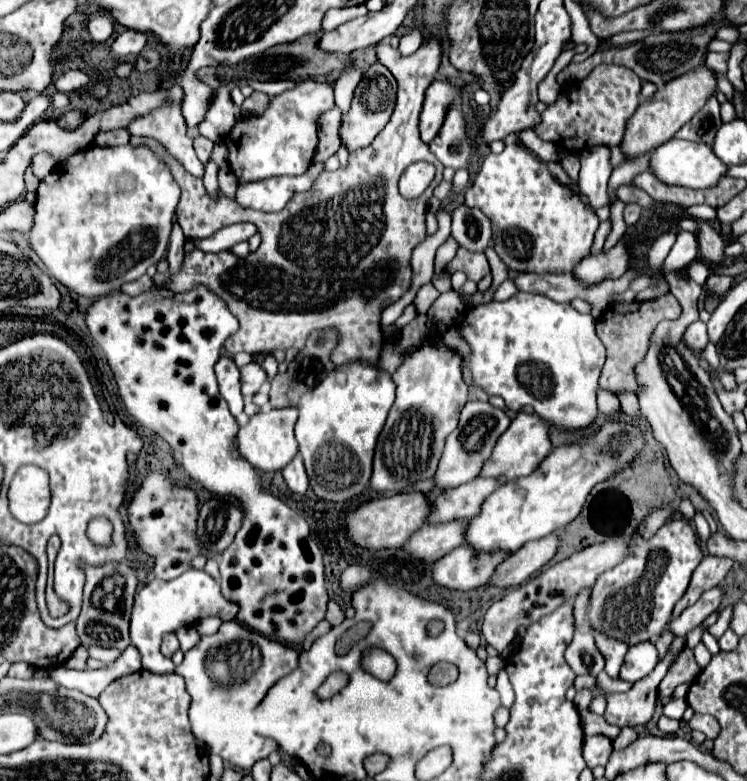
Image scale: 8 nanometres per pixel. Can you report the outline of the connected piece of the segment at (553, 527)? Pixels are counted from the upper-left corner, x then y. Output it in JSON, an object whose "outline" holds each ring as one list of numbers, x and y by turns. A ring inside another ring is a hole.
{"outline":[[621,420,605,422,595,436,587,436,579,444,553,448,533,474,501,484,501,488,485,500,479,516,469,520,467,542,479,550,515,552,525,542,545,538,565,528,577,518,577,512,581,512,593,484,605,482,609,476,621,472,641,448,645,448,641,428]]}

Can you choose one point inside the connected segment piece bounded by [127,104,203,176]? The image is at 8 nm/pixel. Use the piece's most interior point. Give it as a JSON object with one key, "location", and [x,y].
{"location":[166,125]}

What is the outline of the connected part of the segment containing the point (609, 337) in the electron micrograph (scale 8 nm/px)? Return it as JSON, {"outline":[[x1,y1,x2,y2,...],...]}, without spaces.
{"outline":[[663,294,655,300,647,300,647,302,629,302,629,304,615,304,609,310,603,312,601,318,595,320,597,326,597,336,601,338,601,342,607,348,607,362,601,370,601,378,599,378,599,386,611,392,619,392,619,390,635,390,635,376,633,376,633,366,637,362,643,360,647,348,649,348,649,336,653,332,653,328,661,322,661,320,675,320,677,316,681,316,681,306,677,302,677,298,673,298,673,294]]}

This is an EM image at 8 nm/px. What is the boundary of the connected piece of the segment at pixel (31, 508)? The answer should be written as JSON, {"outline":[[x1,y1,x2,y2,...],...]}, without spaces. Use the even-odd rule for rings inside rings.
{"outline":[[33,464,21,466,9,484,9,512,23,524,37,524,49,510,49,474]]}

